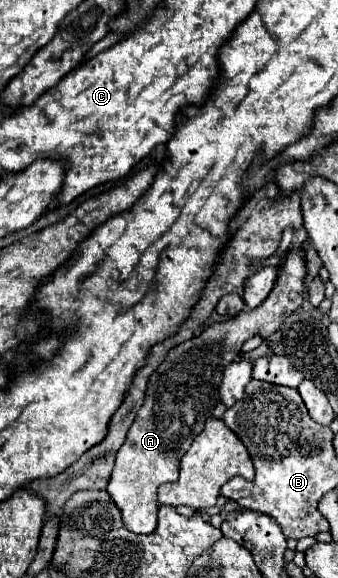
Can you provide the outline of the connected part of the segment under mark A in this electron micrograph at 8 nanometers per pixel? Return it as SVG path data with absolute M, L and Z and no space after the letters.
M300 248L286 256L286 264L278 272L278 280L268 298L254 310L242 310L236 318L208 326L200 336L178 344L156 368L148 380L146 398L128 430L128 438L116 454L116 466L108 482L108 494L122 514L124 526L134 534L152 534L156 530L158 494L156 488L164 482L176 480L180 458L186 454L194 436L204 428L206 416L220 402L220 382L224 368L240 354L242 344L260 334L272 336L278 326L304 300L304 254Z

